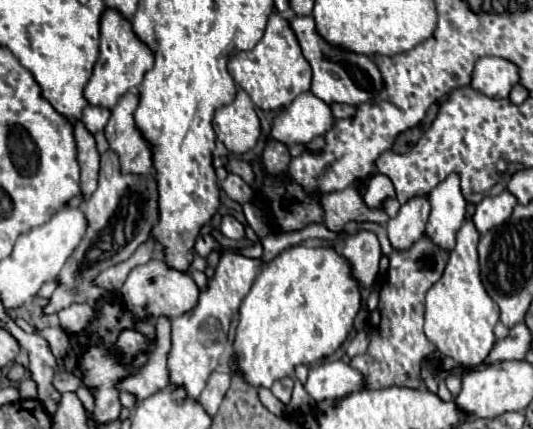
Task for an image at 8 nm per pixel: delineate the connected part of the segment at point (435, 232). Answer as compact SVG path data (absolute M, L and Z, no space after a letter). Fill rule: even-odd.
M449 174L437 188L429 192L431 214L425 226L425 234L439 248L451 252L455 248L455 234L465 220L465 198L459 190L457 174Z

